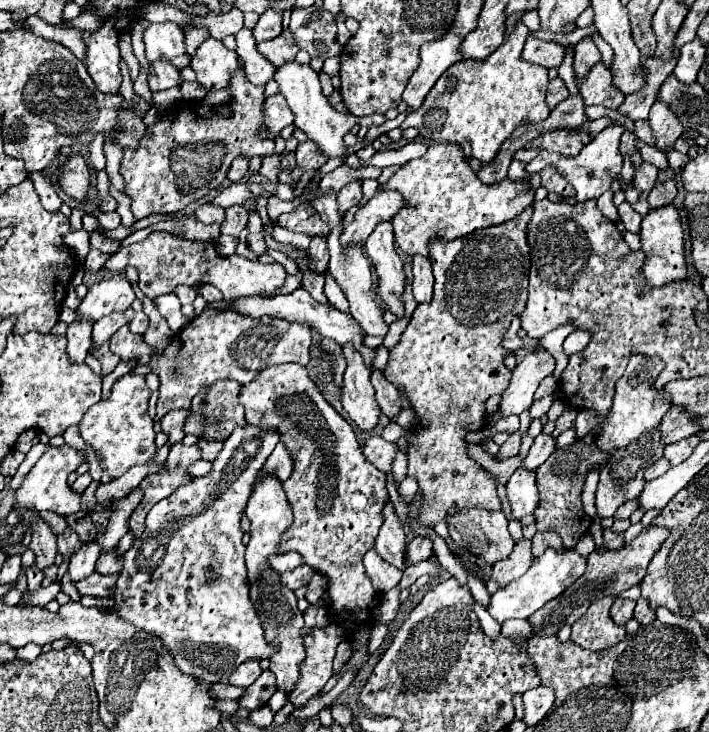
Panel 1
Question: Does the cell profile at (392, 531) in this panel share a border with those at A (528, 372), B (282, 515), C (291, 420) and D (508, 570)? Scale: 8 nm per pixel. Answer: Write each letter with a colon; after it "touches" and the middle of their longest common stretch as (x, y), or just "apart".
A: apart
B: apart
C: touches (381, 525)
D: apart

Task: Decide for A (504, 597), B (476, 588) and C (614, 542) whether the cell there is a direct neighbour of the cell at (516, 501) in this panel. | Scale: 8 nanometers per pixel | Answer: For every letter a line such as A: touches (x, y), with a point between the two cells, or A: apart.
A: apart
B: apart
C: apart

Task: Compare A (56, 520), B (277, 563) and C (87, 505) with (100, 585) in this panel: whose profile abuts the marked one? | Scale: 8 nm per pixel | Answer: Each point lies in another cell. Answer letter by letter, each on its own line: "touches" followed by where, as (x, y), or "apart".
A: apart
B: apart
C: apart

